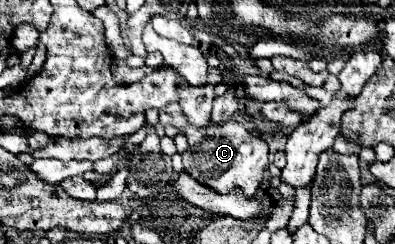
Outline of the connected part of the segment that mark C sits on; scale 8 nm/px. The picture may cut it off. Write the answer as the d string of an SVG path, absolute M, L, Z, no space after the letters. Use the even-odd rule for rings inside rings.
M170 103L168 107L160 109L160 123L174 125L188 137L188 151L182 153L182 159L184 159L184 169L196 181L216 189L218 193L230 193L232 189L238 187L248 197L256 195L256 191L264 179L264 169L266 169L268 157L270 157L270 151L268 151L268 145L264 139L246 131L244 125L238 121L226 121L222 125L210 123L202 129L192 127L186 121L178 103Z

